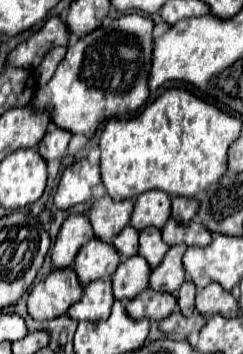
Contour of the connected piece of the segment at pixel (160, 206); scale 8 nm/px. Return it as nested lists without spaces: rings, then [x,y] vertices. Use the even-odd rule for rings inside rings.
[[[151,190],[151,194],[141,194],[135,200],[135,210],[129,224],[135,230],[143,230],[147,226],[161,230],[169,220],[167,210],[171,210],[171,198],[167,198],[167,194],[159,194],[159,190]]]

